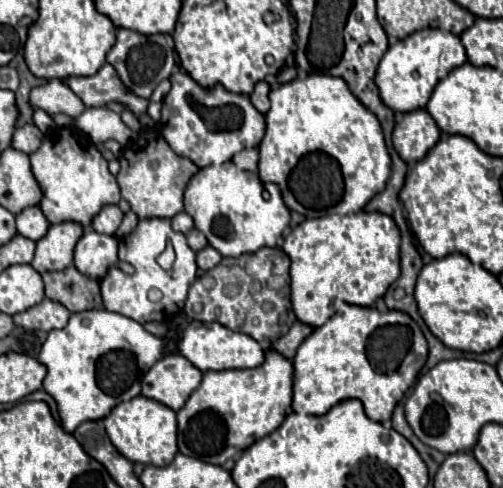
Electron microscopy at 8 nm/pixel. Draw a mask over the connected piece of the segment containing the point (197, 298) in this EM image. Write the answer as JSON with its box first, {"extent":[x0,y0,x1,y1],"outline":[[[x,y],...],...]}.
{"extent":[186,247,296,349],"outline":[[[264,247],[252,255],[240,255],[236,259],[224,257],[220,265],[198,277],[186,299],[186,315],[196,321],[218,321],[220,325],[240,331],[256,339],[268,349],[278,337],[286,335],[296,315],[290,303],[290,259],[274,247]]]}

